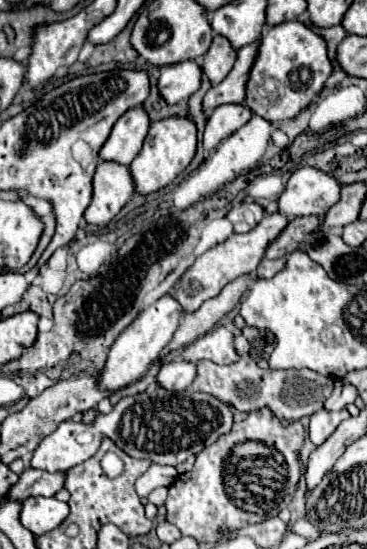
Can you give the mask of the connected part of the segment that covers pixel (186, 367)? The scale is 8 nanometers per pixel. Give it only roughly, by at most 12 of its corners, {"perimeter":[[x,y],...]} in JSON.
{"perimeter":[[188,360],[164,362],[158,382],[166,390],[186,390],[196,378]]}

